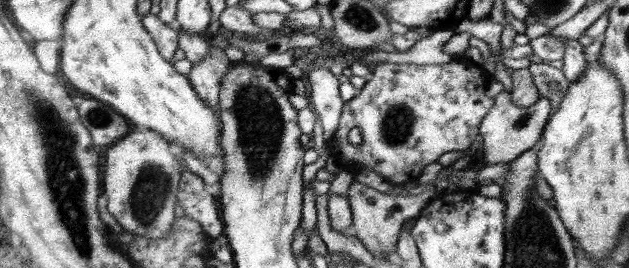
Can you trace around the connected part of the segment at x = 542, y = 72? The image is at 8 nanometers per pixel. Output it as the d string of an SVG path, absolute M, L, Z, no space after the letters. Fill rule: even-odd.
M531 62L528 70L532 73L534 84L537 86L540 97L551 102L552 113L559 107L567 93L570 82L565 79L562 69L552 67L542 62Z

